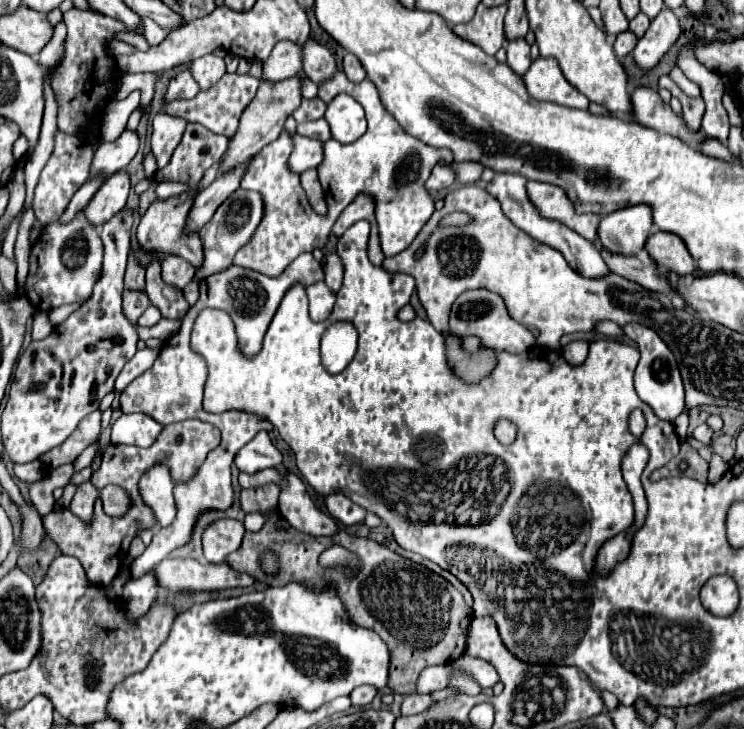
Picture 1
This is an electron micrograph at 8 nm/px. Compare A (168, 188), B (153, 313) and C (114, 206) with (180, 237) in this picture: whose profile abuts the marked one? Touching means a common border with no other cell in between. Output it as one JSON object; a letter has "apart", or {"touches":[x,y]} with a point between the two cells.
{"A":{"touches":[173,195]},"B":"apart","C":"apart"}

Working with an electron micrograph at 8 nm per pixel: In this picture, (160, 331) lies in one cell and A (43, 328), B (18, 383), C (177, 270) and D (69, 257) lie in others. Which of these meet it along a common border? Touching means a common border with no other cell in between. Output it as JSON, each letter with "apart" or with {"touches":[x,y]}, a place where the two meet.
{"A":"apart","B":{"touches":[137,332]},"C":"apart","D":"apart"}

